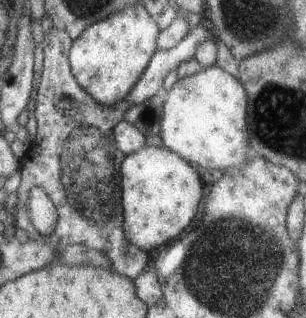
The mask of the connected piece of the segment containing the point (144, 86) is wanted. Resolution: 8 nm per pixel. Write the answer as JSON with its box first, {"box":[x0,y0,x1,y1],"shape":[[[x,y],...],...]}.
{"box":[126,23,215,104],"shape":[[[201,23],[194,27],[175,47],[168,50],[158,49],[151,58],[147,71],[141,76],[139,83],[132,89],[126,100],[134,104],[143,103],[160,93],[163,82],[169,71],[177,71],[179,66],[194,58],[197,46],[204,41],[215,39],[212,33]]]}

